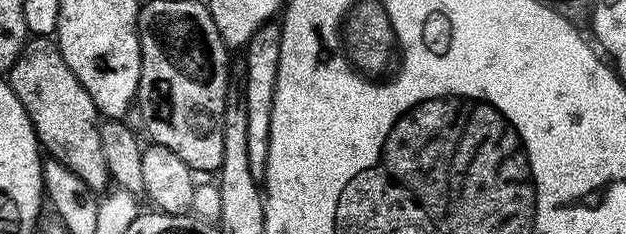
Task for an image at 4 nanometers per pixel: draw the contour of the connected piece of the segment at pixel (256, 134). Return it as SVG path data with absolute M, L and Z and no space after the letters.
M274 20L263 24L255 36L251 36L249 45L244 47L245 95L247 96L247 160L251 163L251 176L258 184L264 183L267 152L269 151L269 133L271 132L271 104L275 100L275 80L279 72L279 44L281 43L281 24Z

